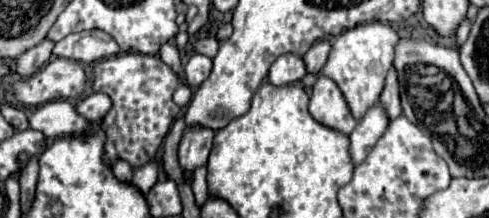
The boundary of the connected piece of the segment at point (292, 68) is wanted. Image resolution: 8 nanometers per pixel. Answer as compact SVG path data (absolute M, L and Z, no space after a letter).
M283 54L271 64L267 80L273 86L287 86L287 84L293 84L293 82L301 80L303 76L305 76L303 60L295 54Z

